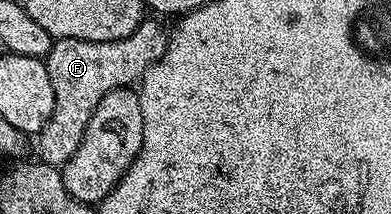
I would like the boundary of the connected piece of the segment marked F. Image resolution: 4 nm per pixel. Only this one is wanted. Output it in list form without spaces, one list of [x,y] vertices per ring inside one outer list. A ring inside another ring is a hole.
[[[145,20],[137,32],[116,42],[86,42],[72,38],[52,41],[45,61],[49,80],[53,84],[55,103],[45,128],[37,135],[38,161],[45,166],[62,168],[69,156],[77,152],[81,136],[85,136],[85,128],[97,104],[101,104],[109,91],[138,83],[147,69],[166,52],[168,37],[168,31],[165,26],[163,30],[161,23]]]

